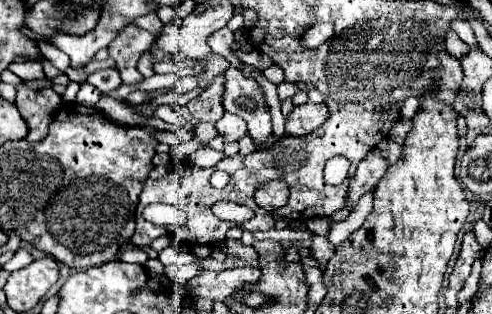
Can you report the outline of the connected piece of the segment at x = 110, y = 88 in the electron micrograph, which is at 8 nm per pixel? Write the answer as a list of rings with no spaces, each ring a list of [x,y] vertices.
[[[115,69],[95,71],[93,75],[87,77],[86,81],[95,85],[95,87],[99,87],[99,91],[103,91],[103,93],[113,93],[121,85],[121,77],[119,77],[119,73]]]

